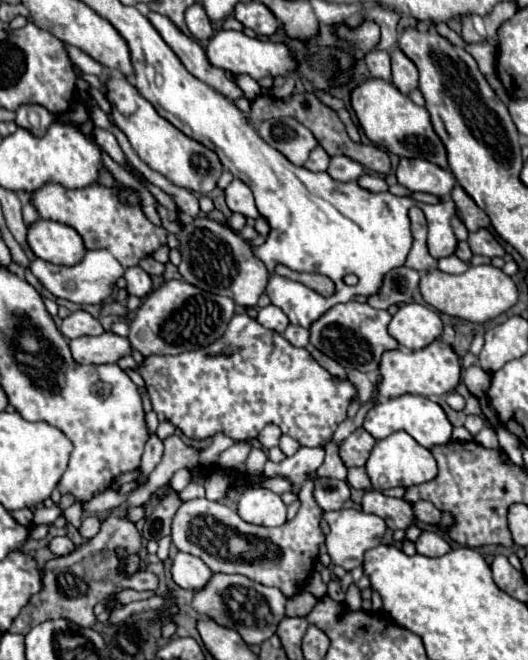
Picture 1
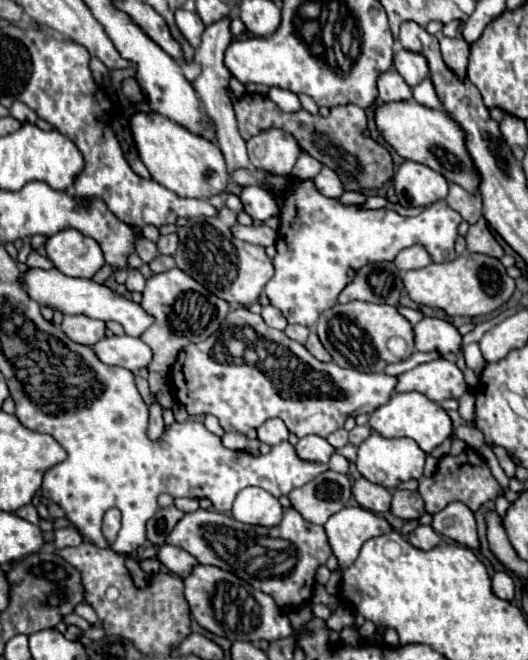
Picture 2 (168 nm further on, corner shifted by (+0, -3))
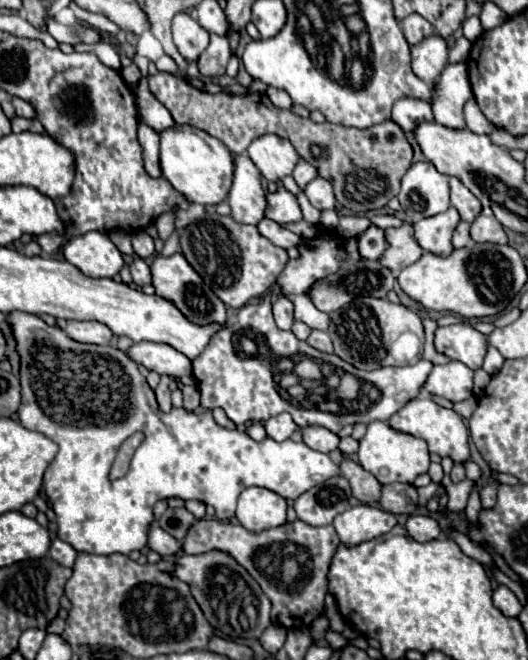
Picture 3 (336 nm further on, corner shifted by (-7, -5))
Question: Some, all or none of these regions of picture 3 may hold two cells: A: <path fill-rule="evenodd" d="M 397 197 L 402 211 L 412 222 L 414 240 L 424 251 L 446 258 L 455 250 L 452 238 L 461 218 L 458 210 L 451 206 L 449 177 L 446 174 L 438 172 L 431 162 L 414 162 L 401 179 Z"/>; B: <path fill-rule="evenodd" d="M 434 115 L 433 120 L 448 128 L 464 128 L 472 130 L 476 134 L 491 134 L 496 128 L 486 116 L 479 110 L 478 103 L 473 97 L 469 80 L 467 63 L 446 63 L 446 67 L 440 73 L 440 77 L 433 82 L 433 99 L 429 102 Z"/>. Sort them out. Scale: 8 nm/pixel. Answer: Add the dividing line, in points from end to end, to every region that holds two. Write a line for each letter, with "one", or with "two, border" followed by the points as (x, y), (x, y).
A: two, border (450, 204), (440, 213), (422, 217), (412, 224)
B: two, border (473, 97), (462, 107), (466, 126)

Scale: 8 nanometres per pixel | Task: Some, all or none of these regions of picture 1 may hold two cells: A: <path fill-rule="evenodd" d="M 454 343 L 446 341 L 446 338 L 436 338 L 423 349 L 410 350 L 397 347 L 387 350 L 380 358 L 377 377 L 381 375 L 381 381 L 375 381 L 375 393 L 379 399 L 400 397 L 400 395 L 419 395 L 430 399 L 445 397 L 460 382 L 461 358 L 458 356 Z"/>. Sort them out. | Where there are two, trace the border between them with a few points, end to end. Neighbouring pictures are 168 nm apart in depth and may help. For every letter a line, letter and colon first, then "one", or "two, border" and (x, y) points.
A: one

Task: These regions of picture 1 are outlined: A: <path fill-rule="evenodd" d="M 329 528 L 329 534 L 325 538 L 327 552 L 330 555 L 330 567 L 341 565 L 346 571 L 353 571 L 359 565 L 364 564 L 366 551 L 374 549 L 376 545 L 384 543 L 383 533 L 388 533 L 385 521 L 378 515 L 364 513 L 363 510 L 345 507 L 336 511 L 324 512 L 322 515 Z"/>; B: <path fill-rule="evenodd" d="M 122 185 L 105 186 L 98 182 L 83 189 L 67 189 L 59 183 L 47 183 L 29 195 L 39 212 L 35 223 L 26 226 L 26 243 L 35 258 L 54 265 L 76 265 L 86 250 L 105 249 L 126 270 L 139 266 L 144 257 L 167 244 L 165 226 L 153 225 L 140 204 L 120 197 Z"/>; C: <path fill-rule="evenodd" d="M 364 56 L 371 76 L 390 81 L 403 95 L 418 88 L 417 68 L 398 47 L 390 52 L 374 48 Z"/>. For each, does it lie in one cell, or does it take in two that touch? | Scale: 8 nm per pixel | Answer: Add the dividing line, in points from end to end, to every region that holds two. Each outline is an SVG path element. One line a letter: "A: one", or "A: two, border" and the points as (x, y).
A: one
B: two, border (40, 218), (57, 220), (68, 224), (78, 234), (82, 245), (86, 249)
C: two, border (390, 52), (390, 66), (390, 80)

